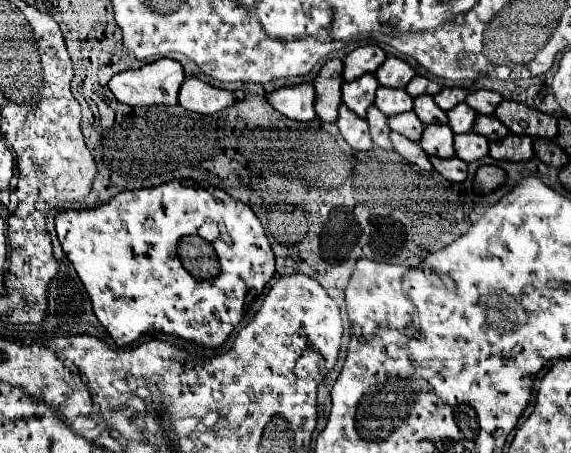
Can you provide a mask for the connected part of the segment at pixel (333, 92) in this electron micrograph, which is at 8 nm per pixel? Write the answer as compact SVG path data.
M330 59L324 63L320 69L318 77L314 79L314 91L316 91L316 101L314 101L314 111L322 121L334 123L338 117L338 107L342 103L340 87L342 87L342 61L340 59Z

